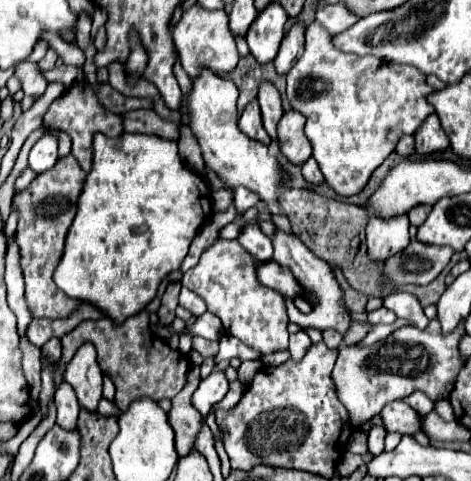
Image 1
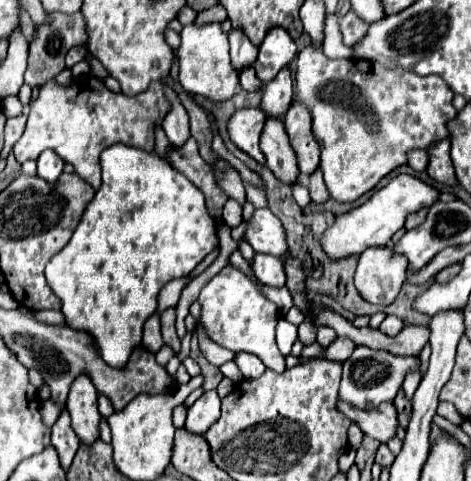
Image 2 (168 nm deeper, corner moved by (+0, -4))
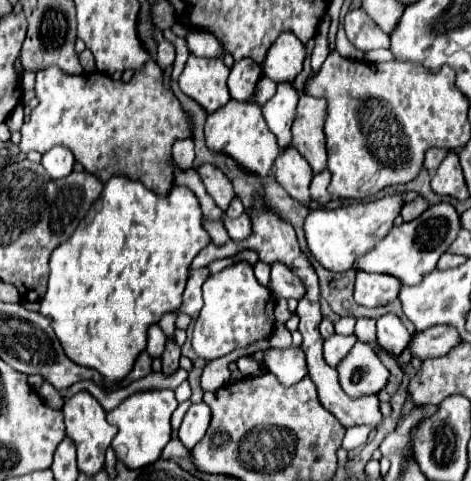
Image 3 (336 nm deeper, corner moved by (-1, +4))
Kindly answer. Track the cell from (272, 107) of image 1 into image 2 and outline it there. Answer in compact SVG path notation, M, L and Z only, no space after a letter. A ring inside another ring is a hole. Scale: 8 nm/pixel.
M266 120L262 136L260 136L260 148L266 156L268 168L286 184L292 184L298 180L298 166L294 150L290 148L286 130L282 120Z

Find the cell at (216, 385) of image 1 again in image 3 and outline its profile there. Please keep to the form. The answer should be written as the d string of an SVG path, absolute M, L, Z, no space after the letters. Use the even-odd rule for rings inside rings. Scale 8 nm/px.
M205 402L191 404L191 408L187 410L187 414L179 426L179 434L177 434L177 438L181 440L181 444L187 450L191 450L205 436L209 420L211 420L211 412Z

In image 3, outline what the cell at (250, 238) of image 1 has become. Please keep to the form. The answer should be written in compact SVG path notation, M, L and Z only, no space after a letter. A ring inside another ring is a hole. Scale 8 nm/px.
M283 264L271 266L271 288L275 298L295 298L301 300L305 296L303 282L291 274Z

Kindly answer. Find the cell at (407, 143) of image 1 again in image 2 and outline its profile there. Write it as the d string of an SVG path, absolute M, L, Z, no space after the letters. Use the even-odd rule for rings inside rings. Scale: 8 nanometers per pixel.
M414 150L414 152L410 152L408 164L410 164L410 168L414 168L416 172L426 170L426 164L428 164L428 154L426 154L426 150Z

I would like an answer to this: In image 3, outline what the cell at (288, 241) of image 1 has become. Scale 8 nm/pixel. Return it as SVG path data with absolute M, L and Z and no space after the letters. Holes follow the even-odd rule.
M245 212L243 216L231 220L231 218L223 218L223 226L229 234L231 240L245 240L251 234L251 222L249 222L249 214Z

